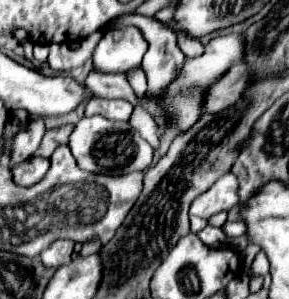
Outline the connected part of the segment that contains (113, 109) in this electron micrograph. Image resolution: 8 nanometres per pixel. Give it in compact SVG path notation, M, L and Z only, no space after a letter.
M92 98L86 104L86 116L104 116L108 120L128 122L134 106L128 100L108 100L108 98Z

